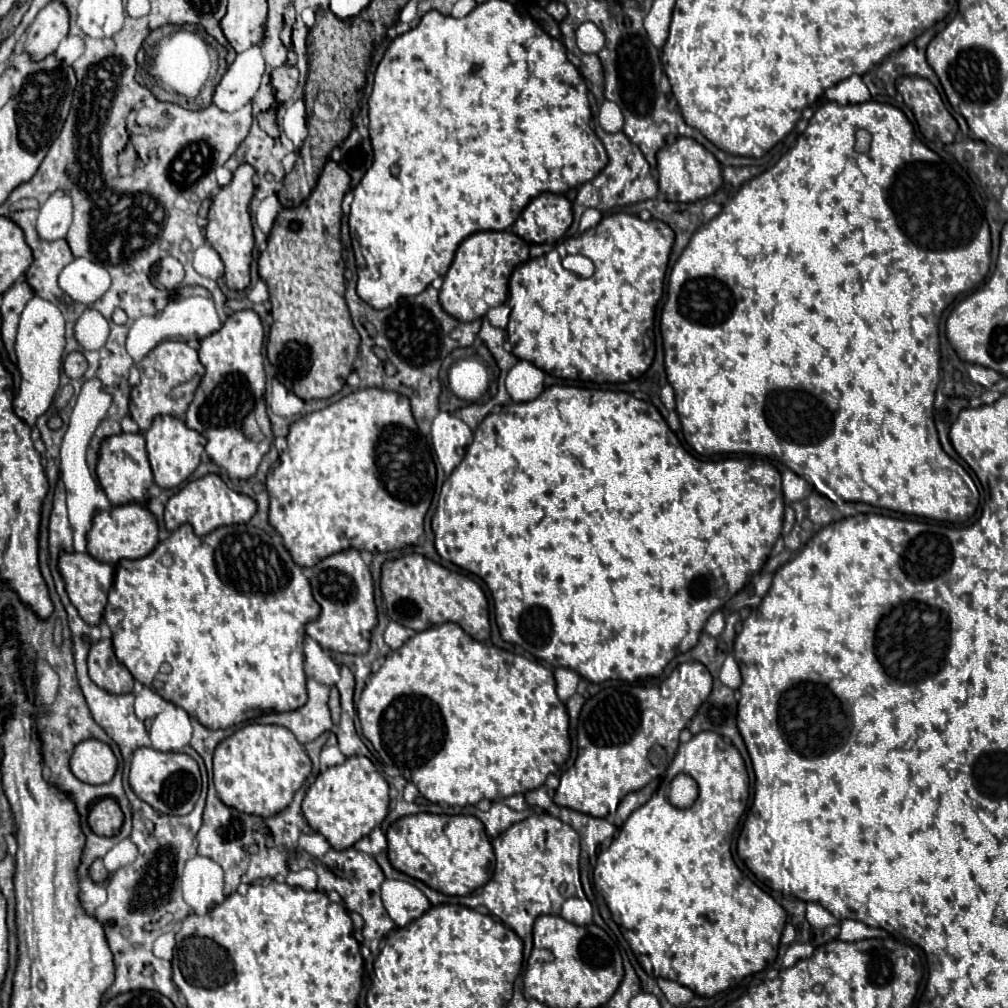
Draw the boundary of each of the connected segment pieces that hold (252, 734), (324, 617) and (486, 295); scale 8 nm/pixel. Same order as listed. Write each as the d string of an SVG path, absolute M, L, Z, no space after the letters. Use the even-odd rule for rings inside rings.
M246 723L234 735L218 743L214 751L214 785L222 803L250 815L266 817L282 811L310 771L312 763L304 745L282 725Z
M344 549L318 561L312 567L310 587L316 603L320 605L320 615L318 619L308 621L306 635L330 651L354 655L366 653L370 645L370 631L376 625L376 605L372 575L360 553L356 549Z
M478 231L466 237L444 275L440 289L442 309L458 321L482 319L486 311L508 299L508 277L518 263L528 261L528 243L512 231Z

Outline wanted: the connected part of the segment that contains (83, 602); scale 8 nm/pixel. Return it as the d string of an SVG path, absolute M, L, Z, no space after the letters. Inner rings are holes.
M62 551L60 559L58 559L58 569L60 569L60 575L62 575L64 583L66 583L66 593L68 593L70 601L74 603L74 607L78 609L78 613L82 615L82 619L86 619L86 623L98 625L100 619L102 619L104 605L106 605L108 589L110 589L112 579L114 579L114 567L94 559L88 553Z

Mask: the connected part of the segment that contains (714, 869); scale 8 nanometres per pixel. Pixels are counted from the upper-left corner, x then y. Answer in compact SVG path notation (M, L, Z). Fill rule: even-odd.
M702 731L698 735L694 735L688 743L680 743L678 751L676 751L676 757L674 761L670 763L668 771L666 771L666 777L662 779L658 791L650 797L648 803L644 803L642 807L638 807L630 817L628 821L620 827L616 839L612 841L612 845L608 847L608 855L600 861L600 865L594 869L594 883L596 887L602 891L608 907L610 907L610 913L612 913L612 919L618 923L624 939L628 941L628 945L632 947L638 963L642 965L642 969L650 975L650 977L656 977L656 979L670 979L670 981L676 981L688 989L692 989L696 995L700 997L712 997L724 989L728 989L730 985L742 981L746 975L752 975L752 973L758 973L762 971L764 967L772 965L776 955L778 955L778 945L780 945L780 937L782 937L782 929L786 925L786 911L768 895L764 893L760 887L756 887L734 863L732 859L732 853L730 853L730 843L732 843L732 833L742 817L742 813L746 811L746 803L748 803L748 773L746 773L746 767L744 767L744 761L738 753L738 749L734 745L728 745L720 735L714 735L714 731ZM678 773L686 773L690 775L696 783L698 783L698 799L694 801L694 805L690 805L688 809L678 809L674 807L670 801L668 801L668 785L670 781L678 775Z

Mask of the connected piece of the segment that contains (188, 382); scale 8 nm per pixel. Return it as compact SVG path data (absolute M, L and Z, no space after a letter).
M162 341L138 363L138 371L140 383L130 391L130 417L142 431L146 431L156 415L184 415L204 367L198 361L196 349L188 347L184 341Z

